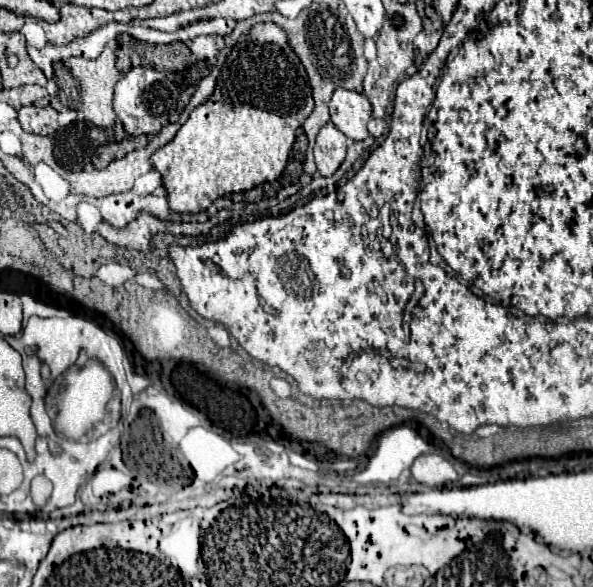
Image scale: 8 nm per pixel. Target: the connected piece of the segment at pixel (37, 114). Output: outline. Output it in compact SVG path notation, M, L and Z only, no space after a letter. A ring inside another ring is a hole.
M20 107L18 121L24 131L36 135L54 135L54 131L58 129L58 113L52 107Z

